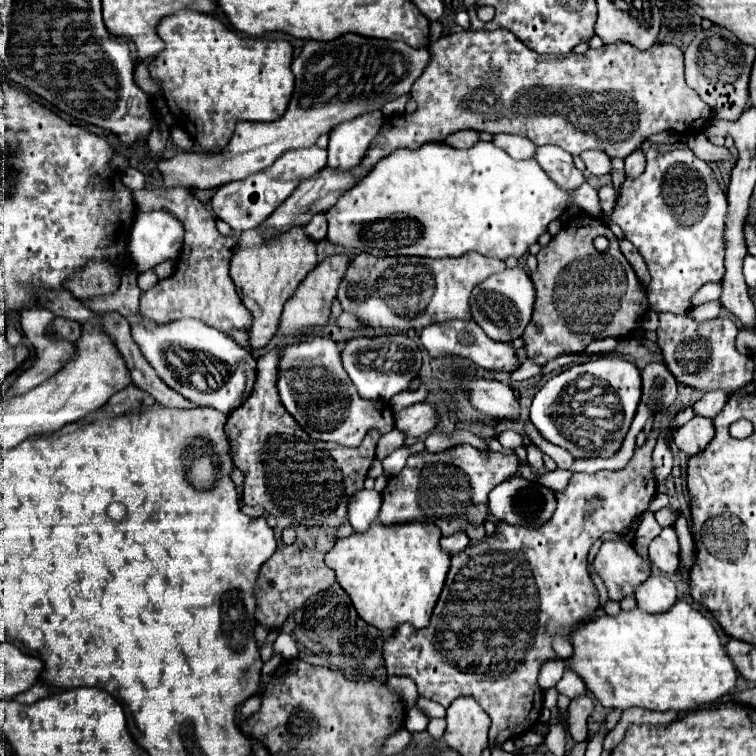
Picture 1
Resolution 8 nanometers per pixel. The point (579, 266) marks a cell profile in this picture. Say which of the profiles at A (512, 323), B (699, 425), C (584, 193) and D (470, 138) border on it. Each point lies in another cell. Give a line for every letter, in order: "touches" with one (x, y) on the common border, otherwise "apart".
A: touches (533, 303)
B: apart
C: touches (589, 214)
D: apart

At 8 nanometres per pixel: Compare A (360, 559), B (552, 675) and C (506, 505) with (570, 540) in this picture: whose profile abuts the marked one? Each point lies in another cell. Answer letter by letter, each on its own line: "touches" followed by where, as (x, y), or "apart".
A: touches (434, 606)
B: touches (539, 673)
C: touches (536, 526)

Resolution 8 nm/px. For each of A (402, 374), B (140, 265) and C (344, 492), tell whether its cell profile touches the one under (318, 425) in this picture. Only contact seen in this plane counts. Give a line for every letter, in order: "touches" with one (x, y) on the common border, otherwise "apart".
A: touches (353, 383)
B: apart
C: touches (302, 427)

